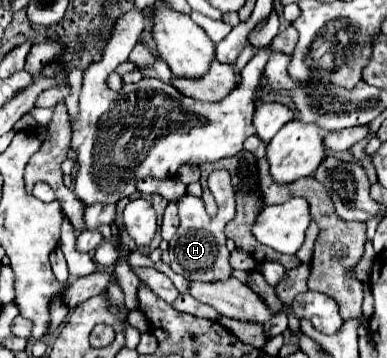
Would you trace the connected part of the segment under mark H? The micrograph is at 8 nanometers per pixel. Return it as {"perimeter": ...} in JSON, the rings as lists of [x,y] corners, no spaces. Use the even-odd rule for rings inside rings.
{"perimeter":[[[215,169],[209,179],[207,185],[217,201],[217,215],[209,217],[203,205],[201,197],[193,197],[193,195],[183,195],[177,205],[179,205],[179,217],[181,217],[181,225],[175,233],[175,237],[169,241],[169,255],[171,255],[171,269],[183,277],[187,277],[189,281],[205,281],[205,283],[213,283],[213,281],[221,281],[221,279],[229,279],[233,273],[233,267],[229,265],[229,251],[225,247],[225,225],[235,217],[235,193],[233,193],[233,185],[231,185],[231,177],[225,173],[225,169]]]}

